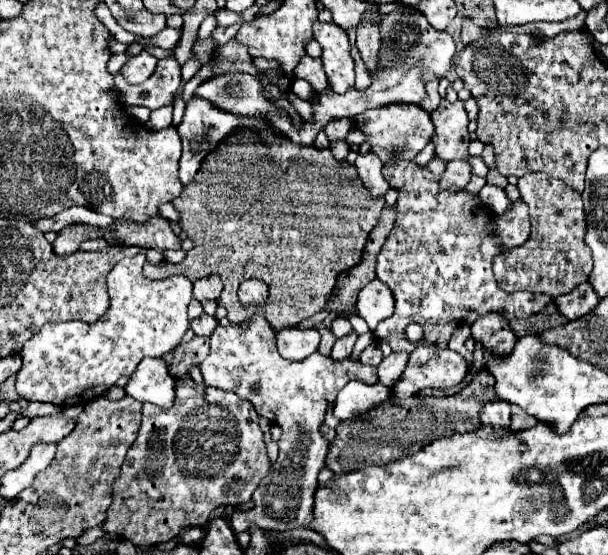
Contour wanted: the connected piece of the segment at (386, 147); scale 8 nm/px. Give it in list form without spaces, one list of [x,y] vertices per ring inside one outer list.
[[[394,103],[380,109],[364,111],[360,115],[362,121],[356,121],[356,127],[366,133],[366,141],[370,141],[370,151],[374,151],[384,163],[396,153],[404,159],[414,159],[430,143],[434,135],[434,125],[428,115],[430,113],[424,113],[424,109],[420,109],[418,105]]]

